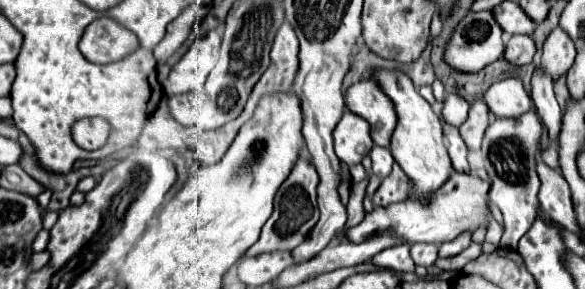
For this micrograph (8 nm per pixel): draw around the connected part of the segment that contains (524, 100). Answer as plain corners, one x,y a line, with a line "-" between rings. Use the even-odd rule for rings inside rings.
505,79
493,83
485,95
485,105
495,117
517,117
531,109
531,99
527,97
519,79

